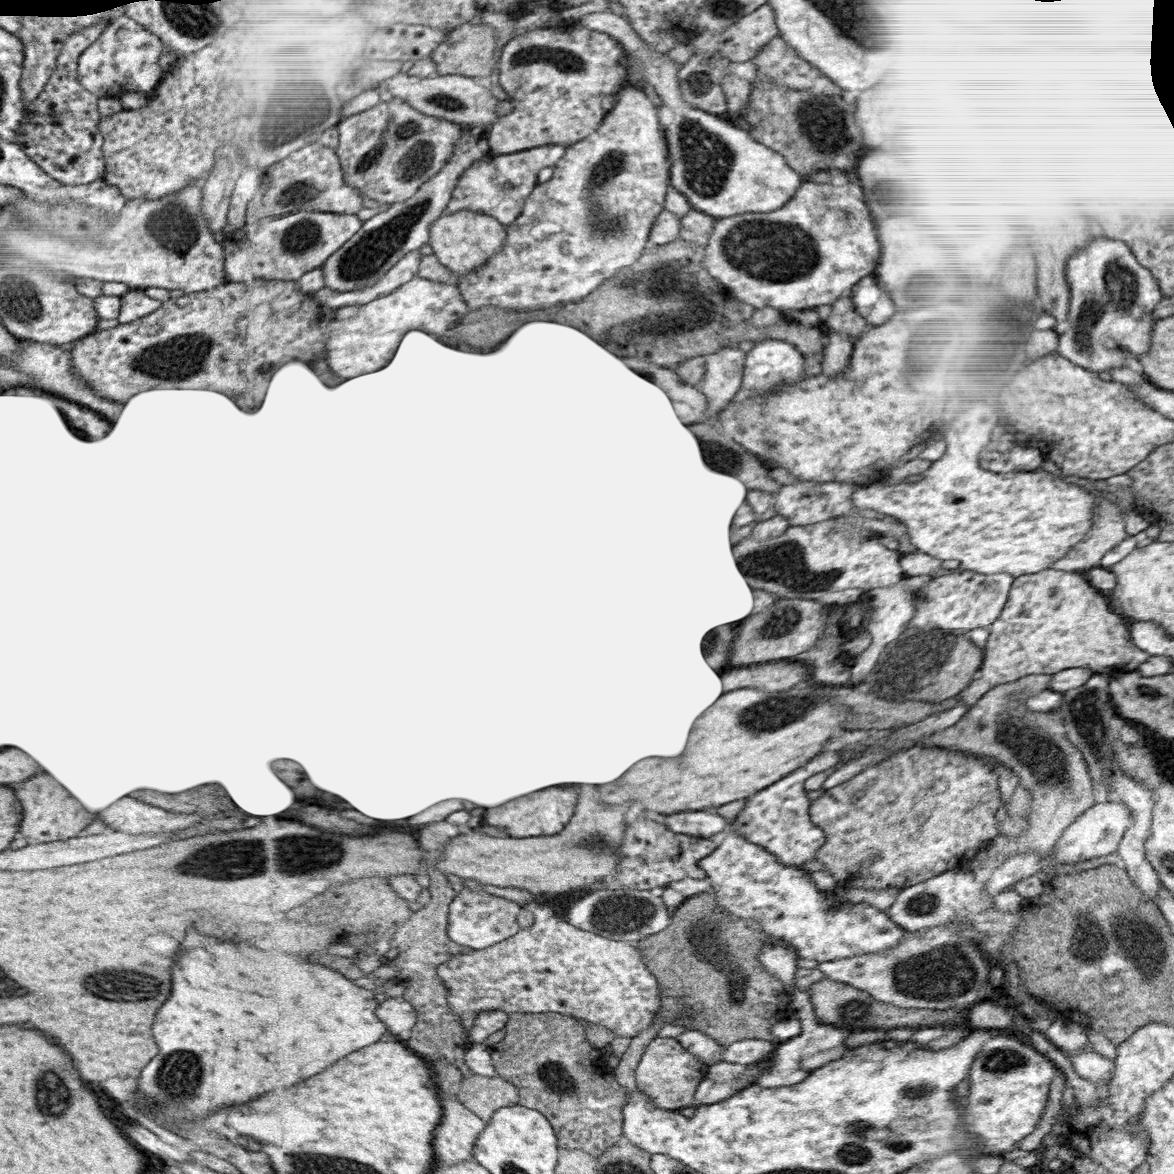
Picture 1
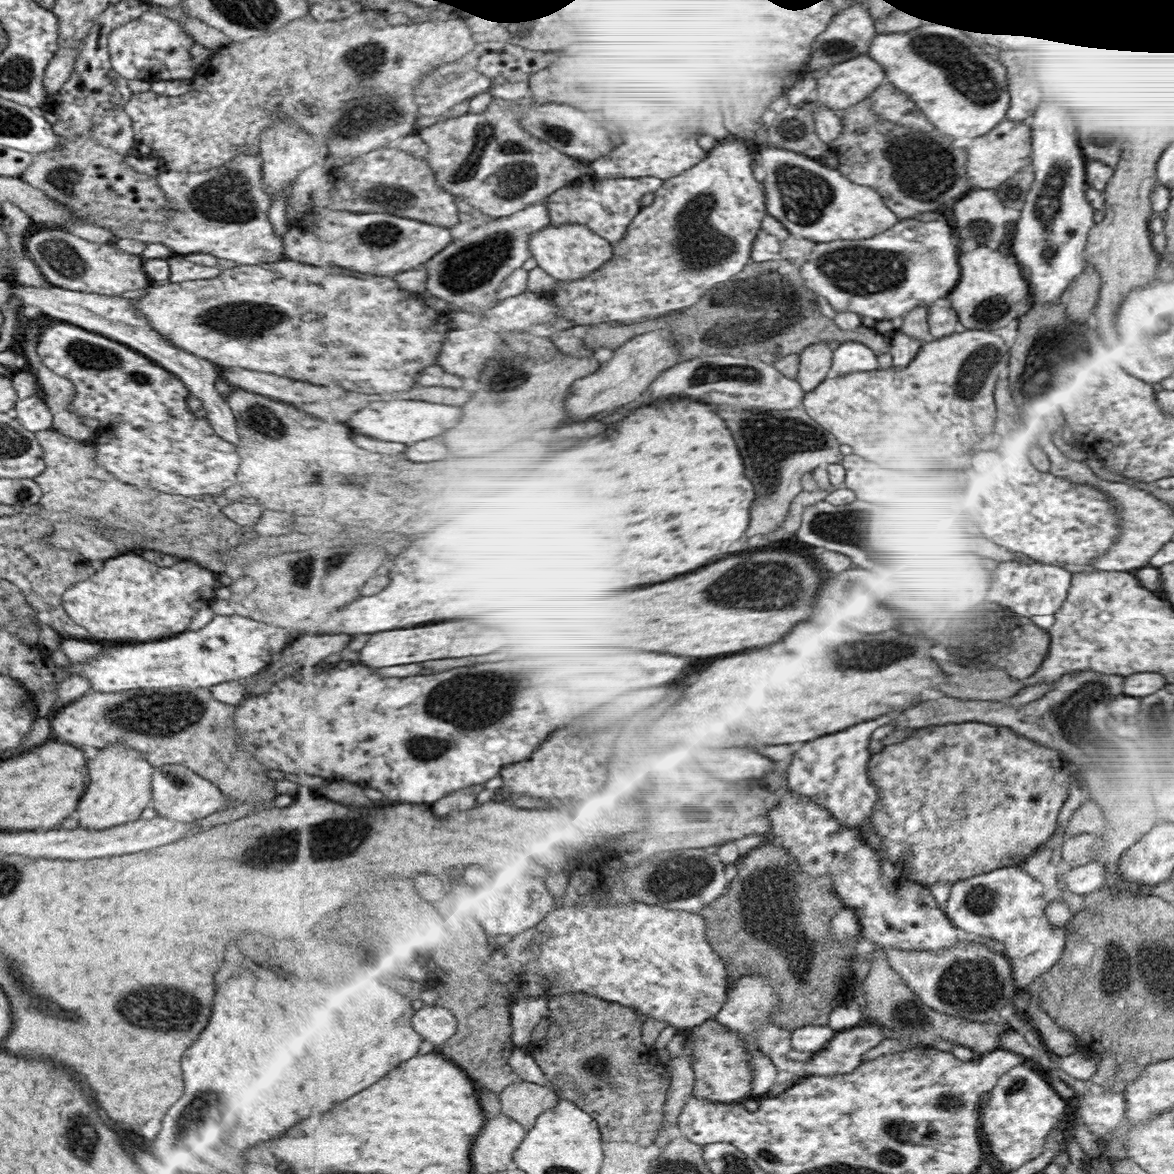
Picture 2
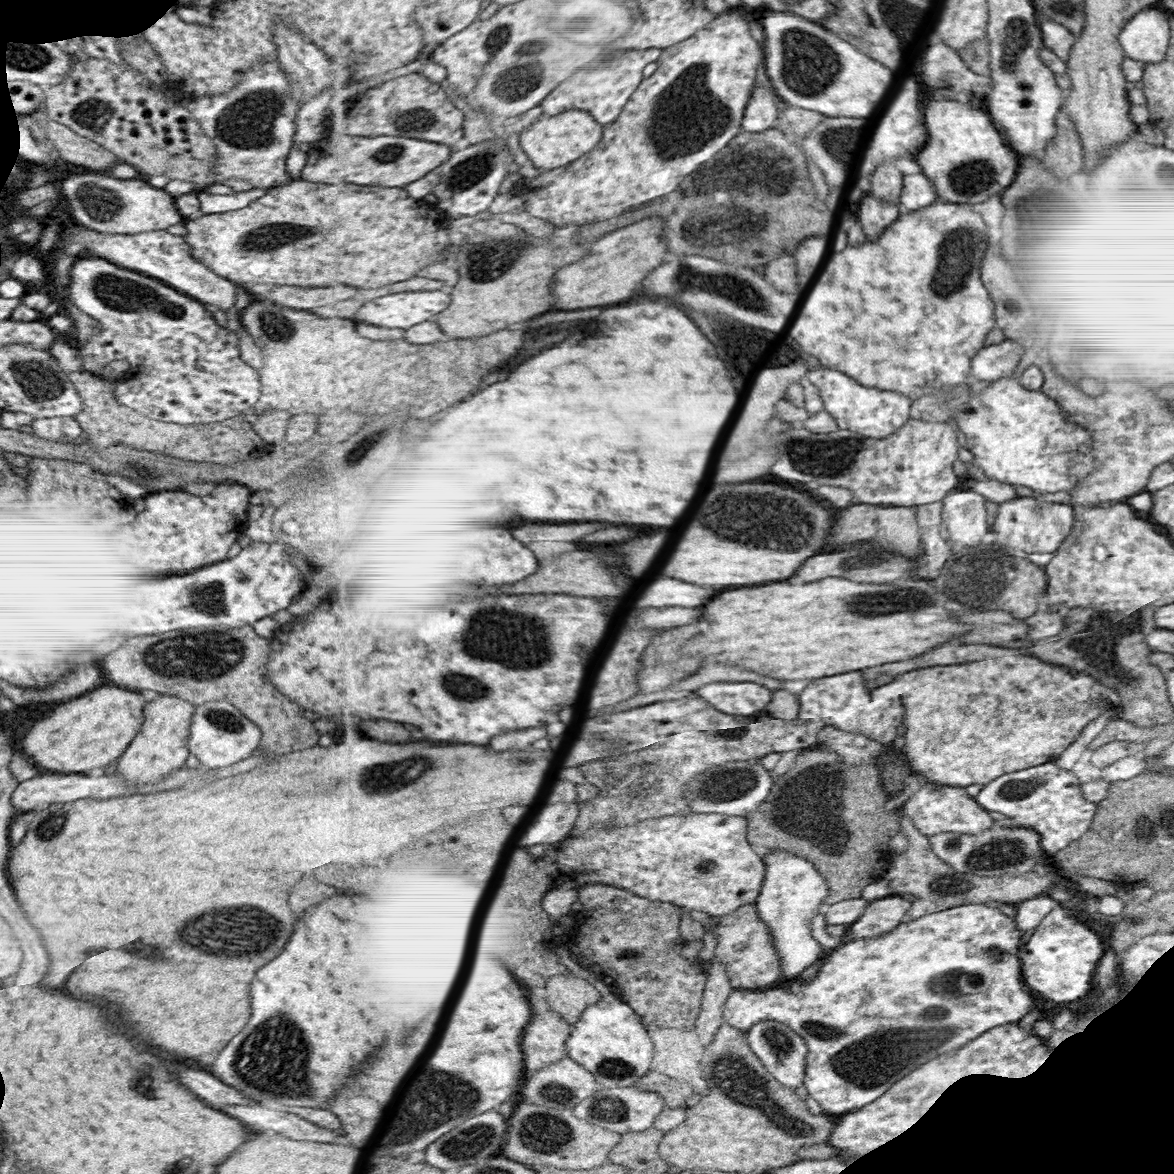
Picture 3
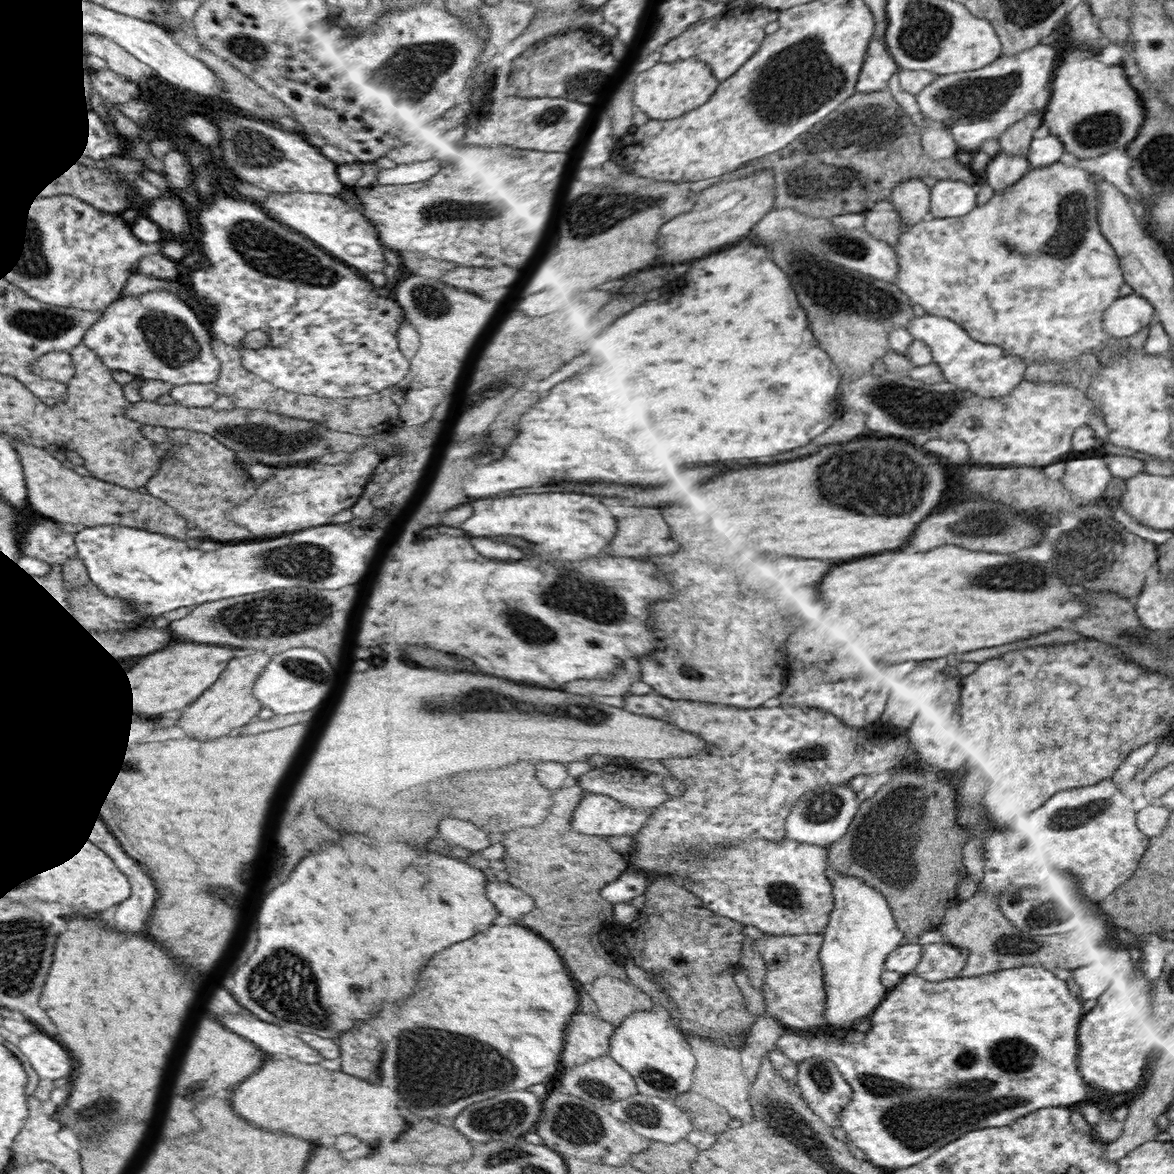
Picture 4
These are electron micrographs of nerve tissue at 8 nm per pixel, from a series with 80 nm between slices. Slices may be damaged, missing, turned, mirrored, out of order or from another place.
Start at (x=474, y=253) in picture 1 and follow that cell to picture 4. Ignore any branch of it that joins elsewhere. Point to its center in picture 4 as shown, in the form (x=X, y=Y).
(x=669, y=91)

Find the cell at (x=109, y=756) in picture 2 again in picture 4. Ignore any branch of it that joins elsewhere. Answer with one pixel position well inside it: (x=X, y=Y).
(x=227, y=705)

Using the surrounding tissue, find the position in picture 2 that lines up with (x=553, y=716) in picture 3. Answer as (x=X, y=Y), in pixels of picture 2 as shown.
(x=495, y=770)

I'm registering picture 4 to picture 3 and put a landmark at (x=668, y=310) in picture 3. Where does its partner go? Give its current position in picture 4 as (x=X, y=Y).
(x=756, y=261)

